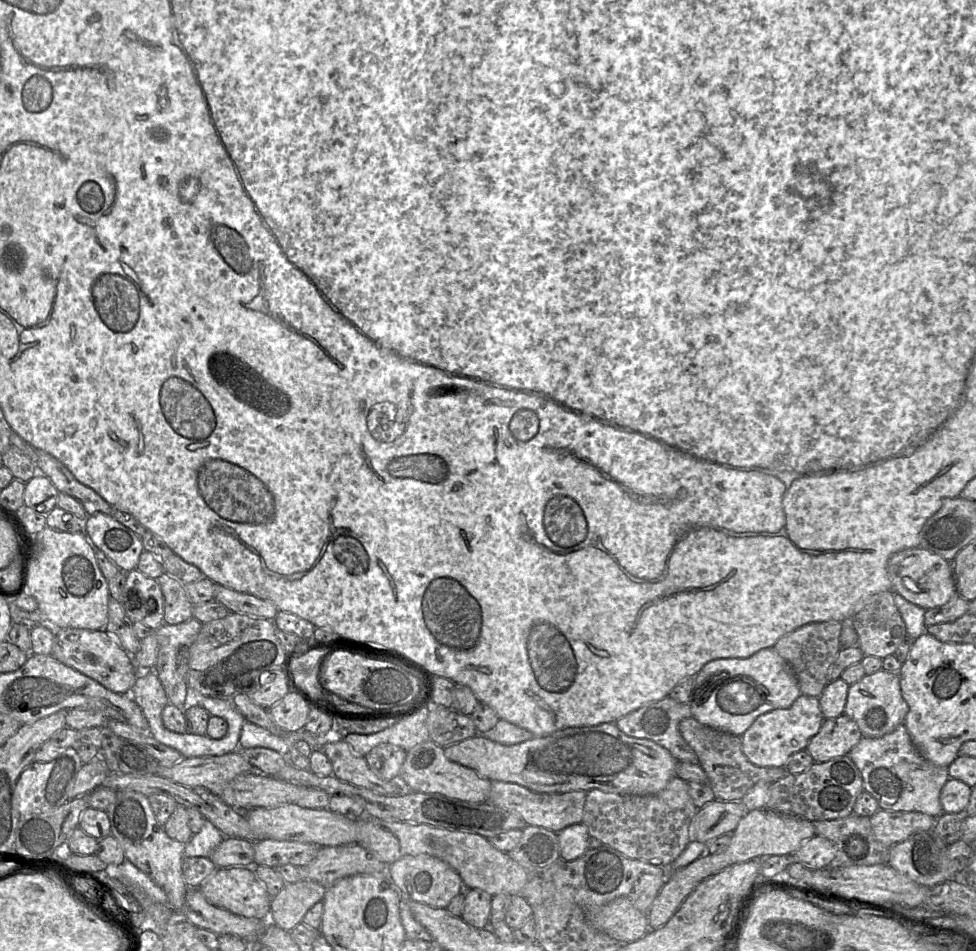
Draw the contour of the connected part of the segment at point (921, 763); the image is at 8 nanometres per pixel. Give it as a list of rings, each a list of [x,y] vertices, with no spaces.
[[[904,724],[881,737],[862,737],[848,754],[858,767],[864,791],[879,803],[880,810],[919,812],[934,818],[943,814],[940,794],[950,779],[948,768],[926,760],[912,743]]]

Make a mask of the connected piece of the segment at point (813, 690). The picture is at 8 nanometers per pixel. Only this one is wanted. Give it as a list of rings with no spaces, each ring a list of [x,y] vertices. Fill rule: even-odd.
[[[837,621],[813,622],[784,635],[773,646],[796,675],[802,695],[819,697],[828,685],[830,667],[841,650],[841,630],[842,625]]]

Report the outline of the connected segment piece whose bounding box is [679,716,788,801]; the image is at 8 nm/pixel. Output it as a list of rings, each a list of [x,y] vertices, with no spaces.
[[[693,716],[684,719],[679,724],[679,731],[696,753],[698,764],[707,775],[707,784],[713,790],[716,800],[740,801],[747,791],[759,781],[774,783],[788,773],[785,767],[754,765],[743,752],[741,736],[712,729],[698,722]]]

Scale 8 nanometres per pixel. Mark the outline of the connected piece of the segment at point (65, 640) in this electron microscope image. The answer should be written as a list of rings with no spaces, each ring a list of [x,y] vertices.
[[[107,626],[97,631],[75,628],[54,629],[52,656],[62,664],[88,676],[103,687],[117,694],[129,695],[138,677],[131,657],[117,640],[107,632]]]

